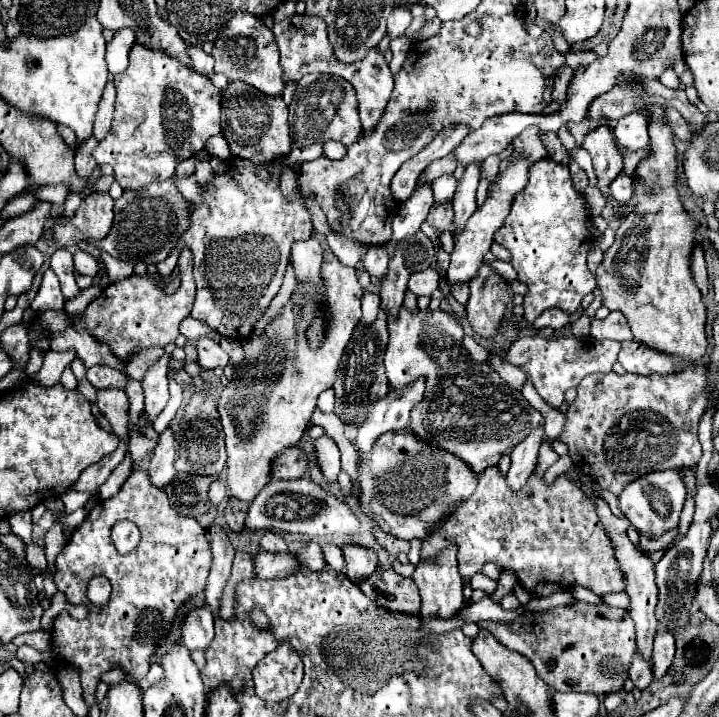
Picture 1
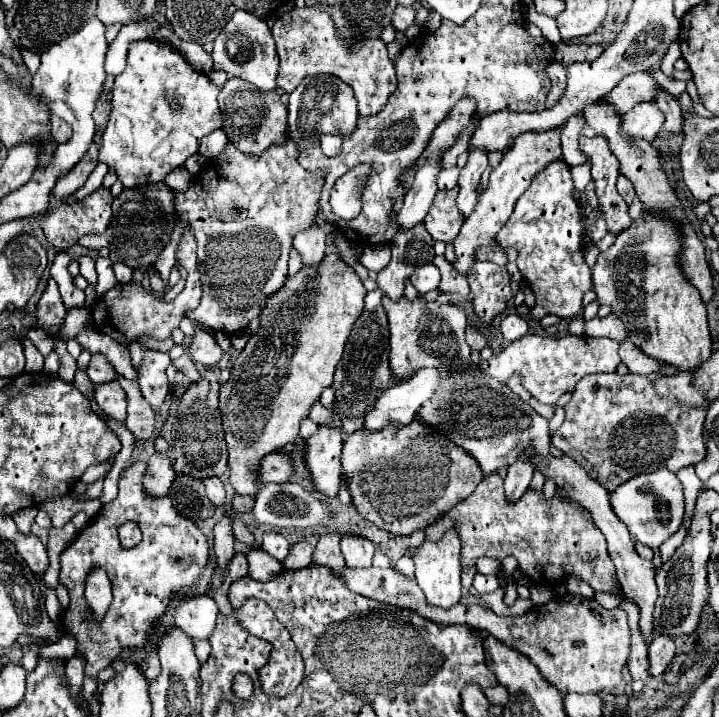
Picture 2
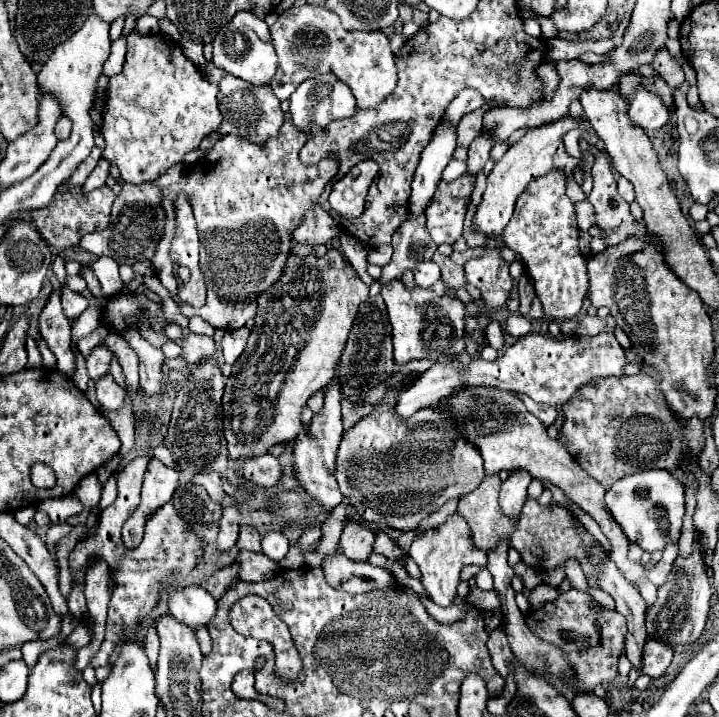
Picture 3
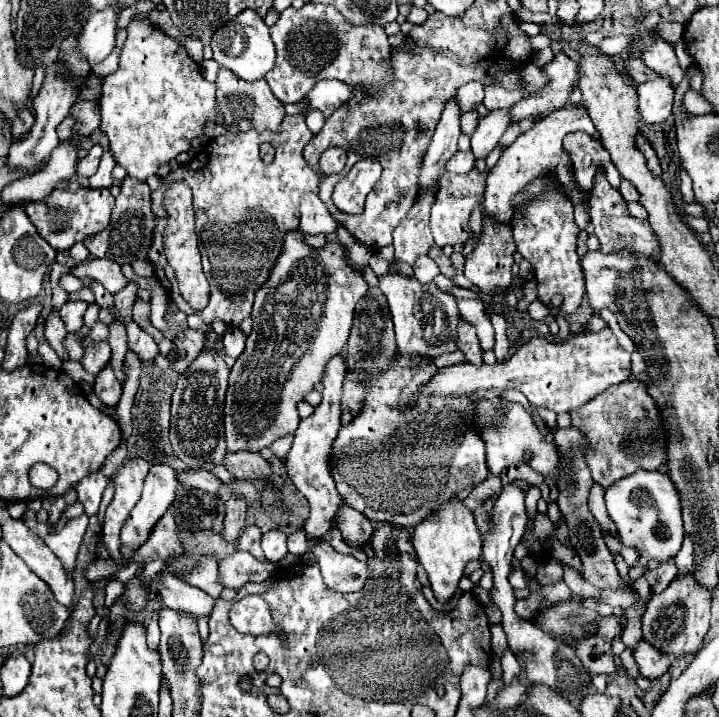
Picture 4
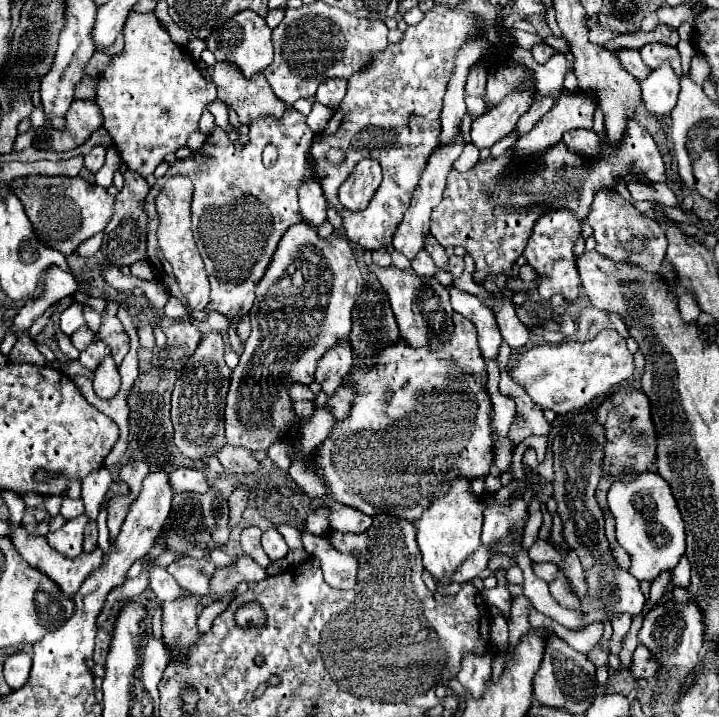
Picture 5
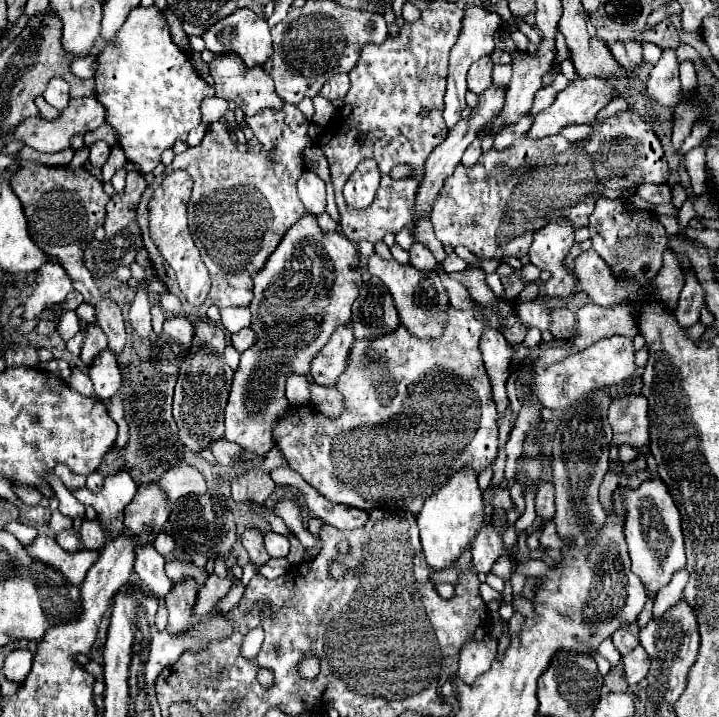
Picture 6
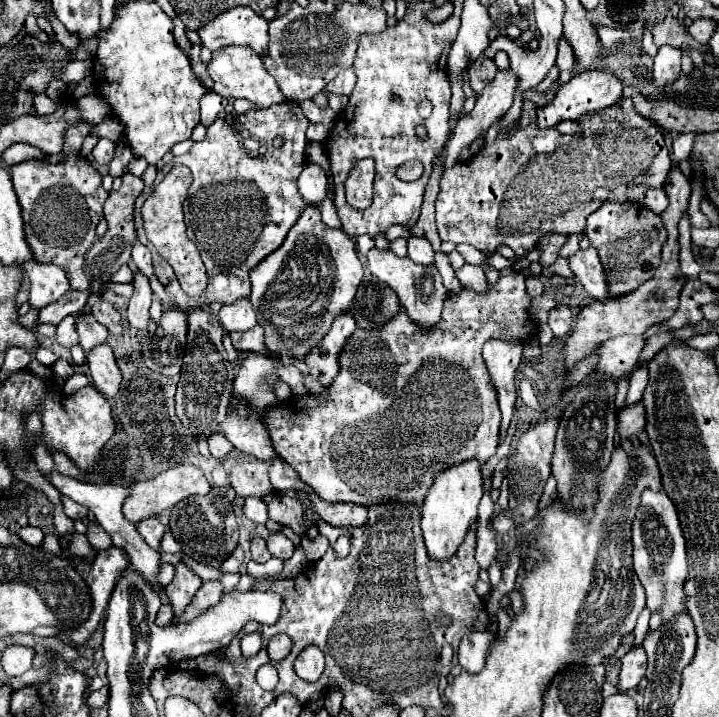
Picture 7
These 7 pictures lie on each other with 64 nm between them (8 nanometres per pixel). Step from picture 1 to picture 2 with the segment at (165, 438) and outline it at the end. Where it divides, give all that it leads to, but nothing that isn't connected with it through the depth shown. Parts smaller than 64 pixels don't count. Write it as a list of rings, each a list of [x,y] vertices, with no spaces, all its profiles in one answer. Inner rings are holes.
[[[154,452],[148,460],[144,488],[148,488],[150,494],[154,496],[164,496],[172,486],[174,478],[176,478],[176,472],[170,464],[170,456],[166,452]]]

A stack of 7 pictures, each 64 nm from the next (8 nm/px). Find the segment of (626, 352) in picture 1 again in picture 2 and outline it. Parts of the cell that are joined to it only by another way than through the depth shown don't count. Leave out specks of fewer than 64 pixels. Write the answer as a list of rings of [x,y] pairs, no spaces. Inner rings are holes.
[[[622,342],[620,344],[620,360],[622,364],[628,366],[628,370],[632,374],[642,374],[642,372],[662,372],[662,368],[666,366],[664,362],[652,358],[652,356],[646,356],[642,350],[638,350],[632,342]]]

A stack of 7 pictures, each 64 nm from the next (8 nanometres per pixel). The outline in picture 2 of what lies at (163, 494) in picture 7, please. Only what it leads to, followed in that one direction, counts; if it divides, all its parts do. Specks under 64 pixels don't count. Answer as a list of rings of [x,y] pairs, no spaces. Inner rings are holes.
[[[206,478],[204,484],[206,484],[206,494],[212,500],[212,504],[214,506],[222,506],[224,504],[224,496],[226,496],[222,480],[220,478]]]

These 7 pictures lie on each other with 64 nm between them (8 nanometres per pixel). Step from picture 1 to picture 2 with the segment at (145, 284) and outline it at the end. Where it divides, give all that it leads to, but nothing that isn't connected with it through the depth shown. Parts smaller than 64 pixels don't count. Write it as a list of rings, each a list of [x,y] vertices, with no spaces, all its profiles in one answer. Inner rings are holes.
[[[186,232],[182,236],[180,246],[178,246],[177,260],[182,268],[186,268],[188,278],[186,278],[184,290],[172,302],[164,302],[164,298],[146,292],[142,288],[142,284],[138,284],[134,280],[126,282],[126,284],[116,284],[112,290],[108,290],[108,300],[106,300],[106,296],[102,296],[92,306],[94,328],[100,334],[110,336],[118,344],[130,344],[130,342],[138,340],[140,336],[152,336],[156,340],[170,338],[172,330],[178,328],[178,324],[186,316],[186,312],[194,310],[198,306],[200,294],[202,294],[202,290],[200,290],[200,274],[196,270],[196,242],[192,238],[192,232]]]

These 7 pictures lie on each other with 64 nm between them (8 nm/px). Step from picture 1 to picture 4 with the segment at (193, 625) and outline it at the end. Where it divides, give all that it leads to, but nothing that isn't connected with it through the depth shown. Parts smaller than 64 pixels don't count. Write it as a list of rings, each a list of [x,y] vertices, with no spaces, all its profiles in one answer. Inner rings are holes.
[[[168,572],[160,574],[158,592],[160,592],[166,608],[172,608],[182,614],[190,614],[192,618],[208,616],[214,606],[214,598],[208,596],[204,590],[190,586]]]

